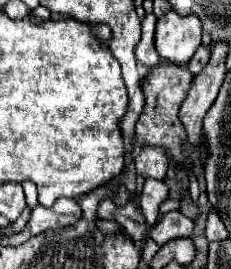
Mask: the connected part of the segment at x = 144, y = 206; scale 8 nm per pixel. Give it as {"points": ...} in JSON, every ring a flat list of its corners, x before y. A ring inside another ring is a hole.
{"points":[[145,181,143,185,143,191,139,195,139,209,145,217,145,223,153,225,157,221,157,215,159,215,159,207,161,203,169,197,169,185,165,181]]}

